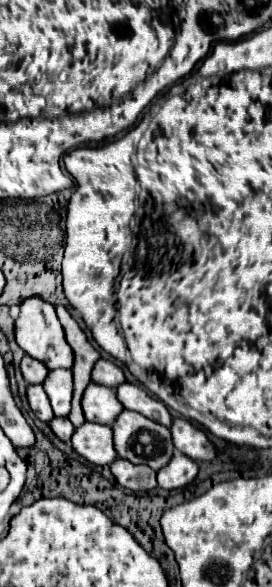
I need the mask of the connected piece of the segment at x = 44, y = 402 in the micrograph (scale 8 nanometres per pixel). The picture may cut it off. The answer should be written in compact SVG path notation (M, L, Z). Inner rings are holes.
M28 386L28 402L30 402L30 408L32 412L38 416L38 420L42 422L50 422L54 412L52 412L52 406L50 406L50 400L44 392L42 386Z

